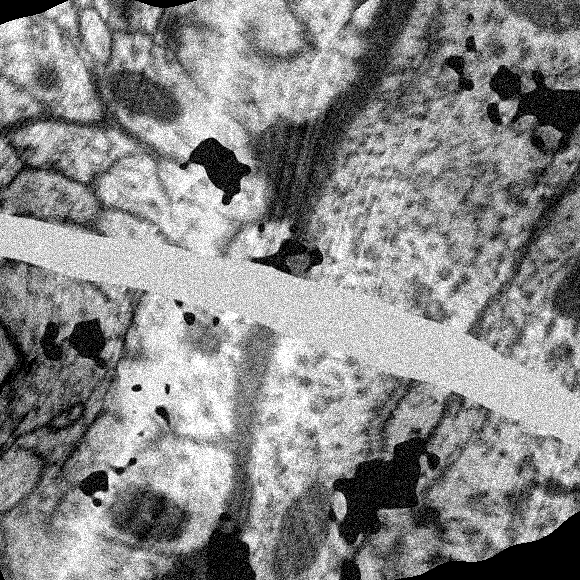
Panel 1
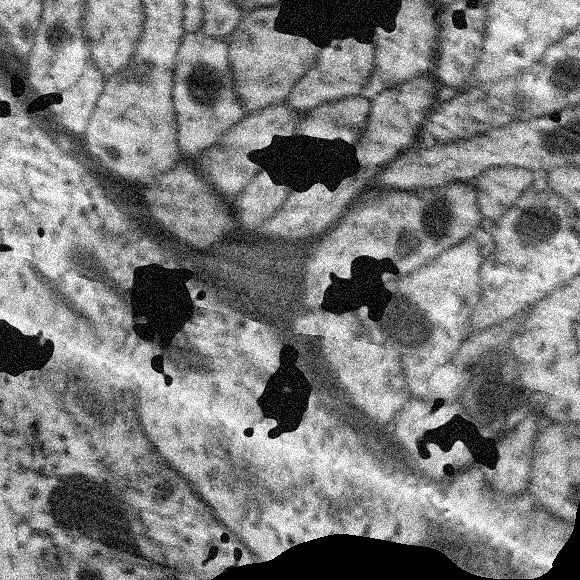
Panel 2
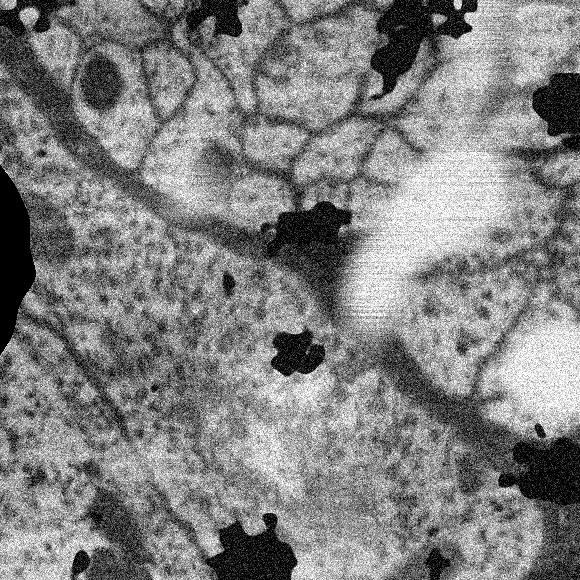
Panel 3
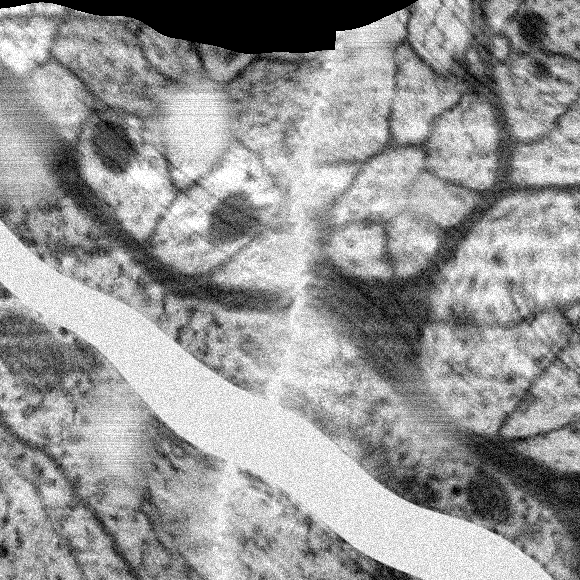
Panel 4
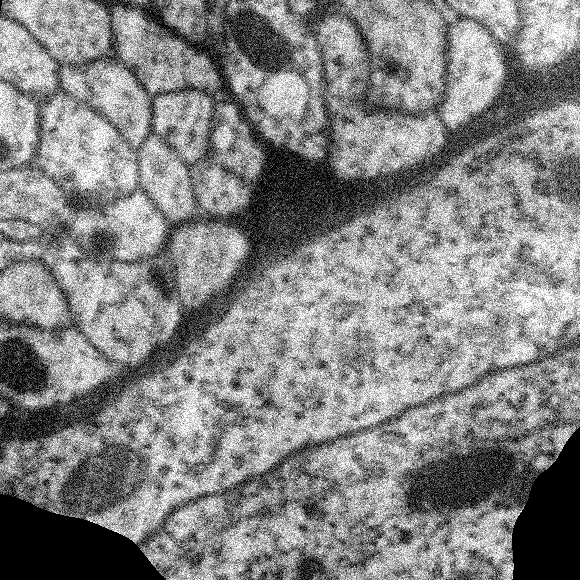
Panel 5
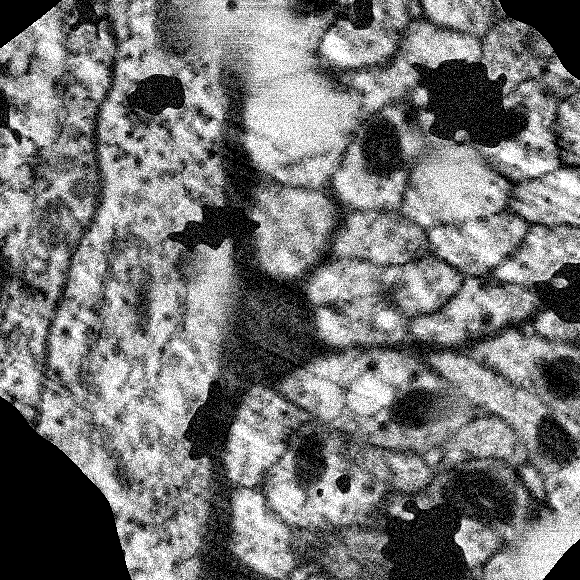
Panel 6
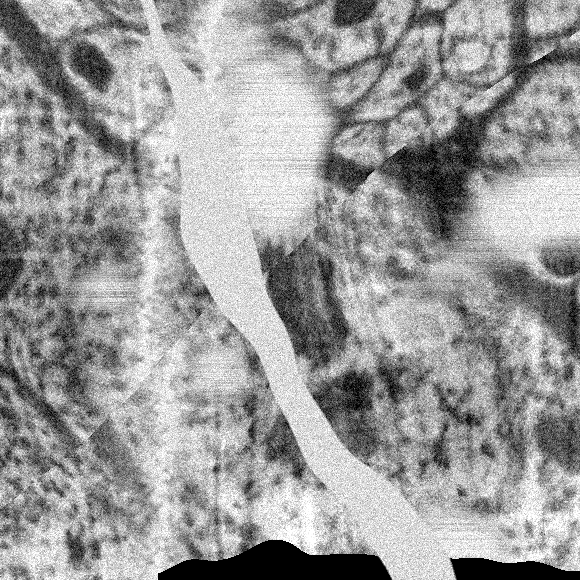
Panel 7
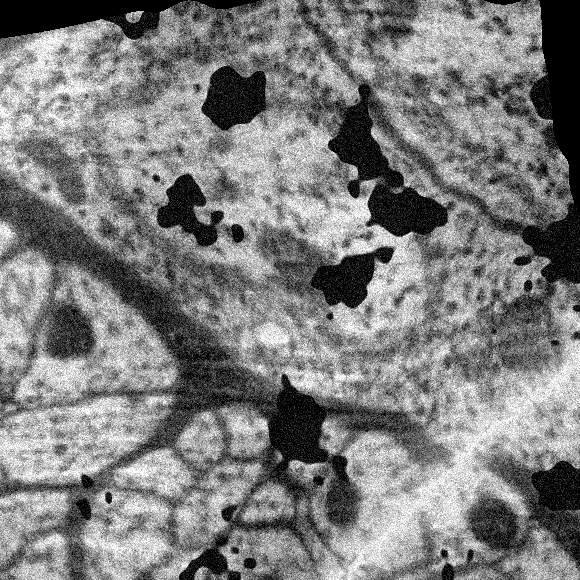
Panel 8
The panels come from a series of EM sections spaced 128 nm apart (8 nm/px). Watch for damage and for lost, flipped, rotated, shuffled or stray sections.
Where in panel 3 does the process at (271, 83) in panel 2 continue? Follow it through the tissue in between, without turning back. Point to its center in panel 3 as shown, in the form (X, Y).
(318, 91)

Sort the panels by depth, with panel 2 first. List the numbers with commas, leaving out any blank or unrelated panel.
2, 6, 5, 1, 3, 4, 8, 7

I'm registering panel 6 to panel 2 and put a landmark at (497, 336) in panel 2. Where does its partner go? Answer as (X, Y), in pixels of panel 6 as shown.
(349, 533)

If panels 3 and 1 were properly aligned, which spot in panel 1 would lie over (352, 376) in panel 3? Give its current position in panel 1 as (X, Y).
(361, 128)

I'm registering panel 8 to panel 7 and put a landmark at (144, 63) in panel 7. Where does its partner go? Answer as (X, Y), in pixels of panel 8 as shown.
(440, 542)

